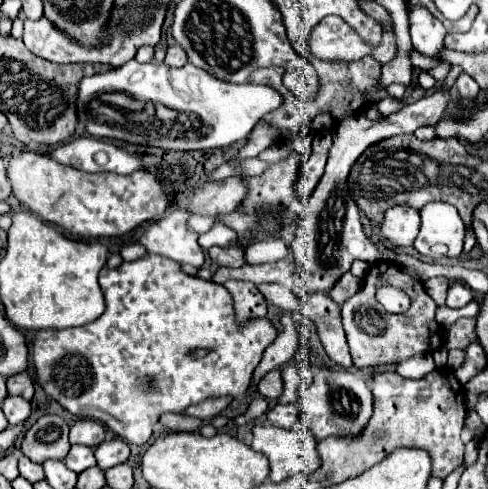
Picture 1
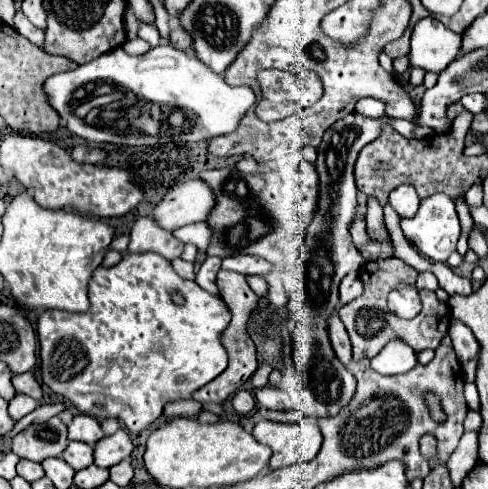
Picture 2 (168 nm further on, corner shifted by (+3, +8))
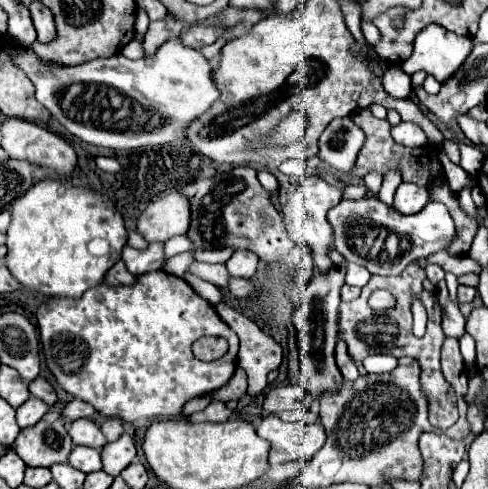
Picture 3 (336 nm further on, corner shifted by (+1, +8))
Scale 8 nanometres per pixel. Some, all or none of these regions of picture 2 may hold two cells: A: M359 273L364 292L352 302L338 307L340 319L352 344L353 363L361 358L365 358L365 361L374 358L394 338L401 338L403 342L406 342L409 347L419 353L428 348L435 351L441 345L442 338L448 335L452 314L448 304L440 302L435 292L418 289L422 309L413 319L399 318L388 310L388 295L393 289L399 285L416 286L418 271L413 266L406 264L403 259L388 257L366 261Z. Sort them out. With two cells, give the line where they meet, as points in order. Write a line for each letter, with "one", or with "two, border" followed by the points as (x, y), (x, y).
A: one

